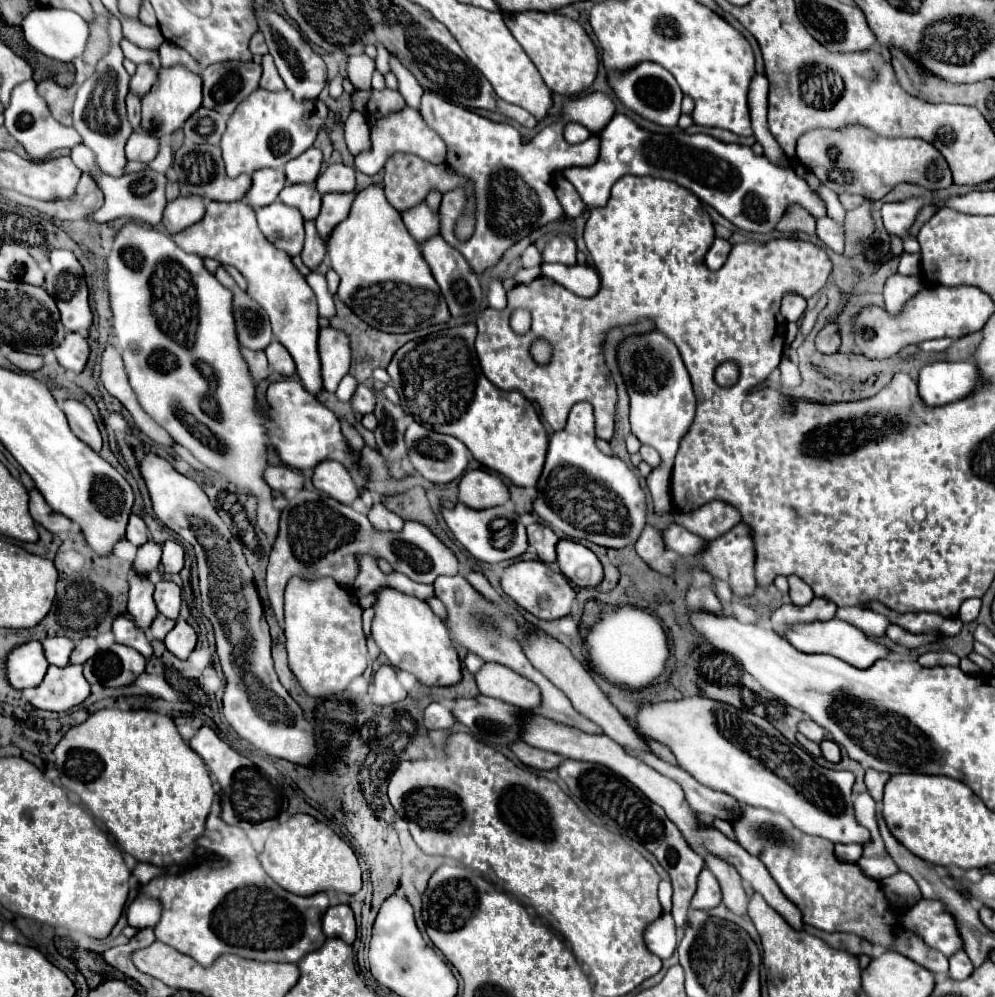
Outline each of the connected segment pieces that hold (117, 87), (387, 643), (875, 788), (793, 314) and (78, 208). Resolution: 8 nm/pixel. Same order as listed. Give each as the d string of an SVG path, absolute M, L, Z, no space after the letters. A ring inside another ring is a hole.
M114 15L110 17L110 37L112 37L110 53L98 63L96 73L90 79L86 79L84 85L76 93L72 127L82 135L84 145L90 147L98 155L98 167L106 174L119 177L124 174L124 168L128 163L125 145L134 129L126 117L124 99L130 91L130 75L126 73L126 69L122 65L124 55L118 45L122 39L122 31L120 31L120 21ZM122 123L126 123L126 125L122 125Z
M382 587L376 593L372 609L372 637L382 649L382 653L388 657L390 665L410 671L424 685L446 687L460 681L460 661L448 637L448 627L438 615L434 615L434 611L424 599L406 595L392 587Z
M868 769L868 771L866 771L866 787L868 787L868 793L872 795L872 799L874 799L876 803L882 801L884 785L886 785L888 779L890 779L890 775L884 773L884 771L876 771L876 769Z
M786 293L784 295L780 313L788 323L797 322L804 311L806 311L806 299L802 295L798 295L798 293Z
M82 175L80 183L76 187L76 193L70 201L38 201L32 197L26 197L16 191L4 191L2 193L6 199L18 203L18 205L28 205L32 209L38 209L46 213L48 217L56 217L60 221L64 219L84 219L86 213L96 211L102 205L102 191L100 187L90 179L90 175Z

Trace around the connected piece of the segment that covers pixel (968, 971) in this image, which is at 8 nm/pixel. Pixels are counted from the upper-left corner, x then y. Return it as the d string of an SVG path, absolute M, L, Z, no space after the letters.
M958 951L956 955L950 957L950 977L952 979L958 979L958 981L968 979L972 975L972 971L974 971L974 965L970 963L970 959L964 951Z

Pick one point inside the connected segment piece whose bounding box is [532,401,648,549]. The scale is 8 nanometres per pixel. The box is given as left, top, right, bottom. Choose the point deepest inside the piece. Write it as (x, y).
(589, 496)

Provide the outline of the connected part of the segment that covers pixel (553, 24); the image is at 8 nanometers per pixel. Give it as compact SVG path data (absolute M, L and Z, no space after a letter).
M520 11L520 13L504 13L504 23L512 31L514 39L522 45L526 55L532 59L550 91L568 95L570 98L580 95L580 92L592 85L600 60L596 45L592 43L592 39L578 21L558 13Z

